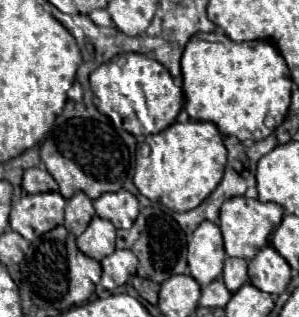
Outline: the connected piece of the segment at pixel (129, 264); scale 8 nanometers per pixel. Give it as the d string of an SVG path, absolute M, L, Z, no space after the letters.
M115 250L111 256L101 260L103 276L101 284L107 290L113 290L117 286L123 286L129 278L137 272L139 260L131 250Z

